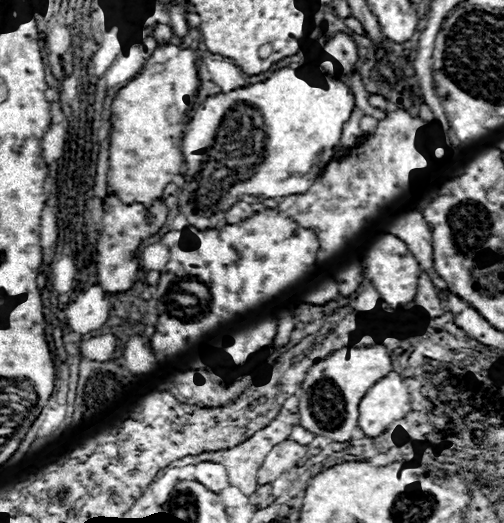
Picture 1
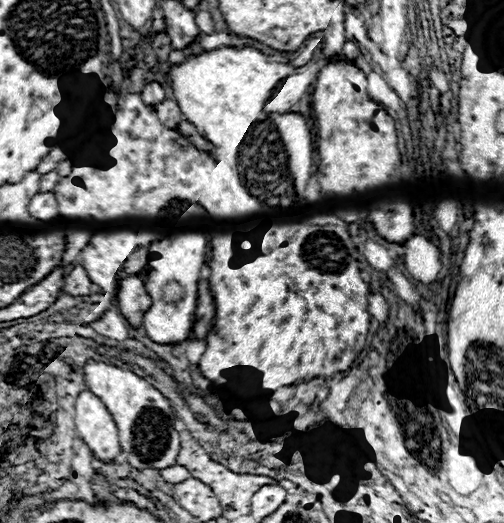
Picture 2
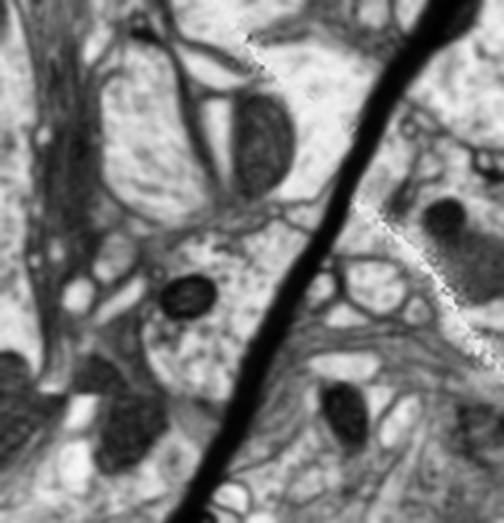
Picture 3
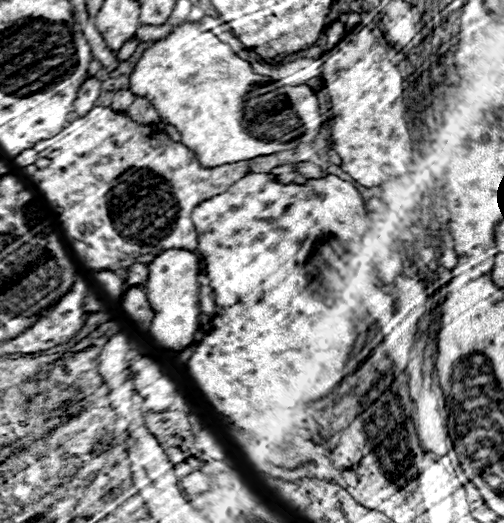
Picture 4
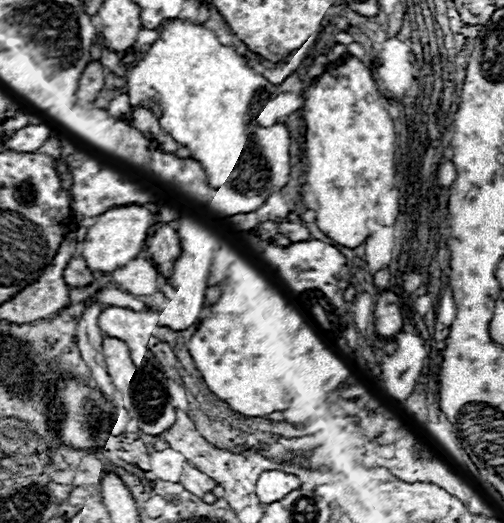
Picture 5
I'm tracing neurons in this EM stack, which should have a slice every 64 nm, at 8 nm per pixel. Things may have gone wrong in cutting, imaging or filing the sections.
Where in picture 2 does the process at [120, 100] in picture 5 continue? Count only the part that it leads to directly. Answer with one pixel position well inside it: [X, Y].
[155, 93]

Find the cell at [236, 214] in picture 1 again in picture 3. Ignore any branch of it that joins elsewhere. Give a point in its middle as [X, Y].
[242, 223]

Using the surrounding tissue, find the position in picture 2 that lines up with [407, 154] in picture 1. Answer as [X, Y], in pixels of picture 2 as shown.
[134, 143]

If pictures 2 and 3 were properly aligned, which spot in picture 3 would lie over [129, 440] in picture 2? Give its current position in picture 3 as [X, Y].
[368, 432]

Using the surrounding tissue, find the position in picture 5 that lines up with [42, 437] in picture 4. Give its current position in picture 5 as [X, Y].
[30, 412]

